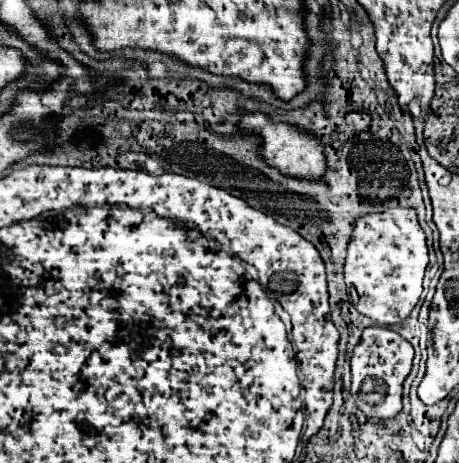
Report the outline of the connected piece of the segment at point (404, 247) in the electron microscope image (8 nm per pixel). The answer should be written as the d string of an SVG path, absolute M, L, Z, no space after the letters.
M394 208L380 214L366 214L358 218L352 240L348 244L348 256L346 256L346 266L344 266L348 298L360 314L368 316L376 324L402 322L408 318L408 314L420 300L422 278L424 278L426 266L428 266L428 246L426 246L426 236L416 220L416 210Z

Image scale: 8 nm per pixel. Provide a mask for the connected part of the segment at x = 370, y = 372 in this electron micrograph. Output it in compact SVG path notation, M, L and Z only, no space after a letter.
M370 326L362 332L352 354L352 398L368 418L388 420L402 410L402 382L410 374L412 358L412 344L390 328Z

